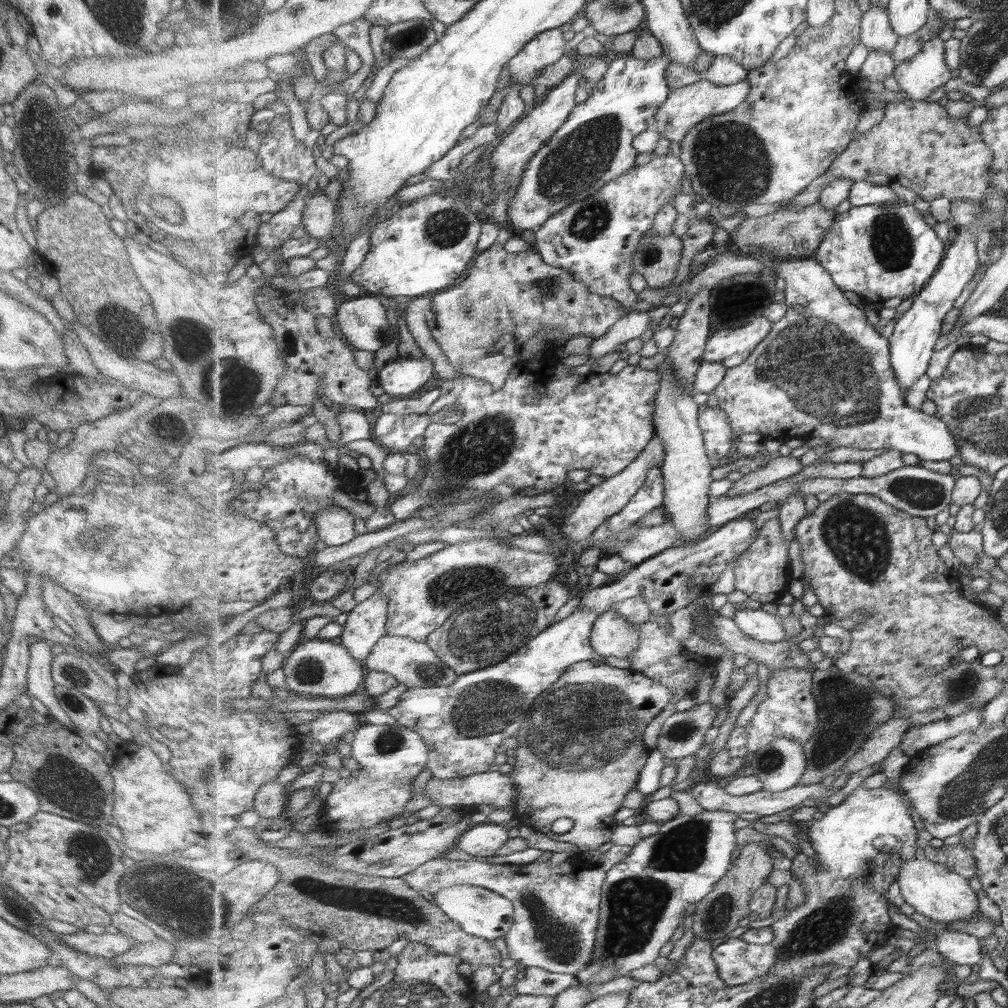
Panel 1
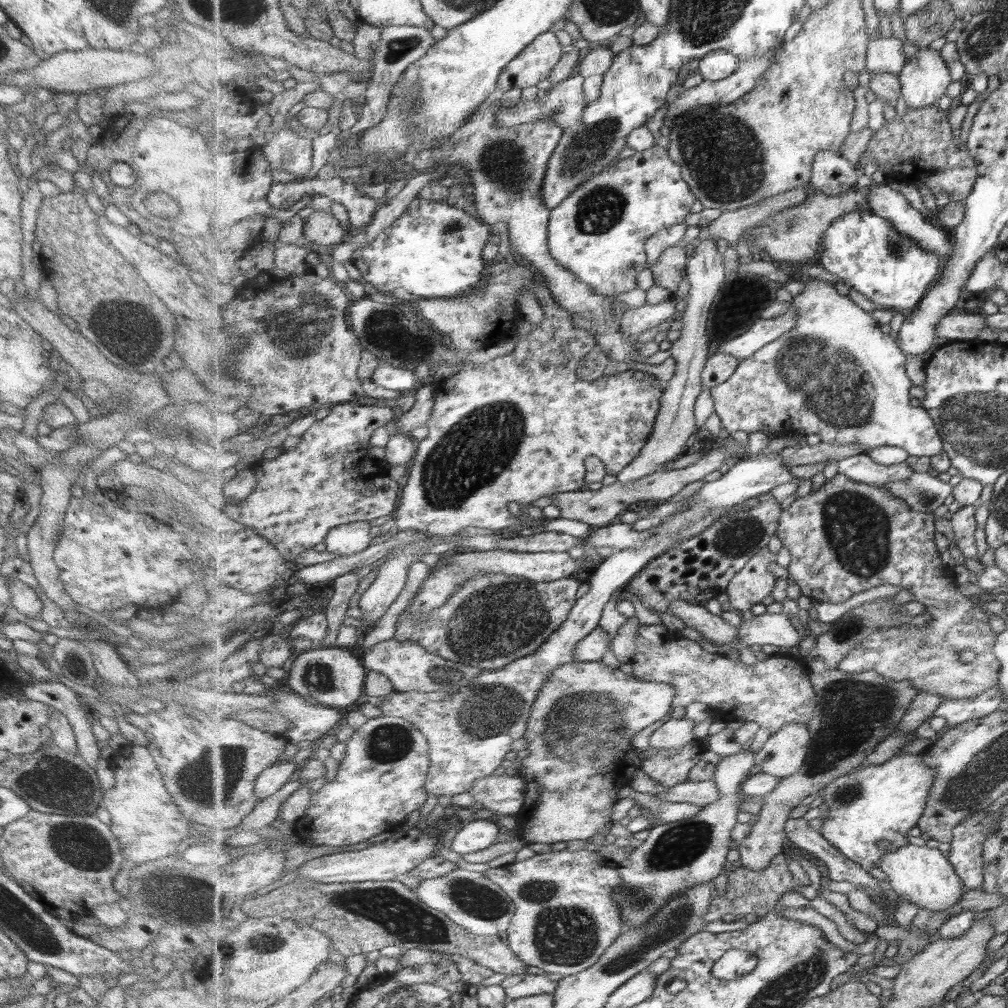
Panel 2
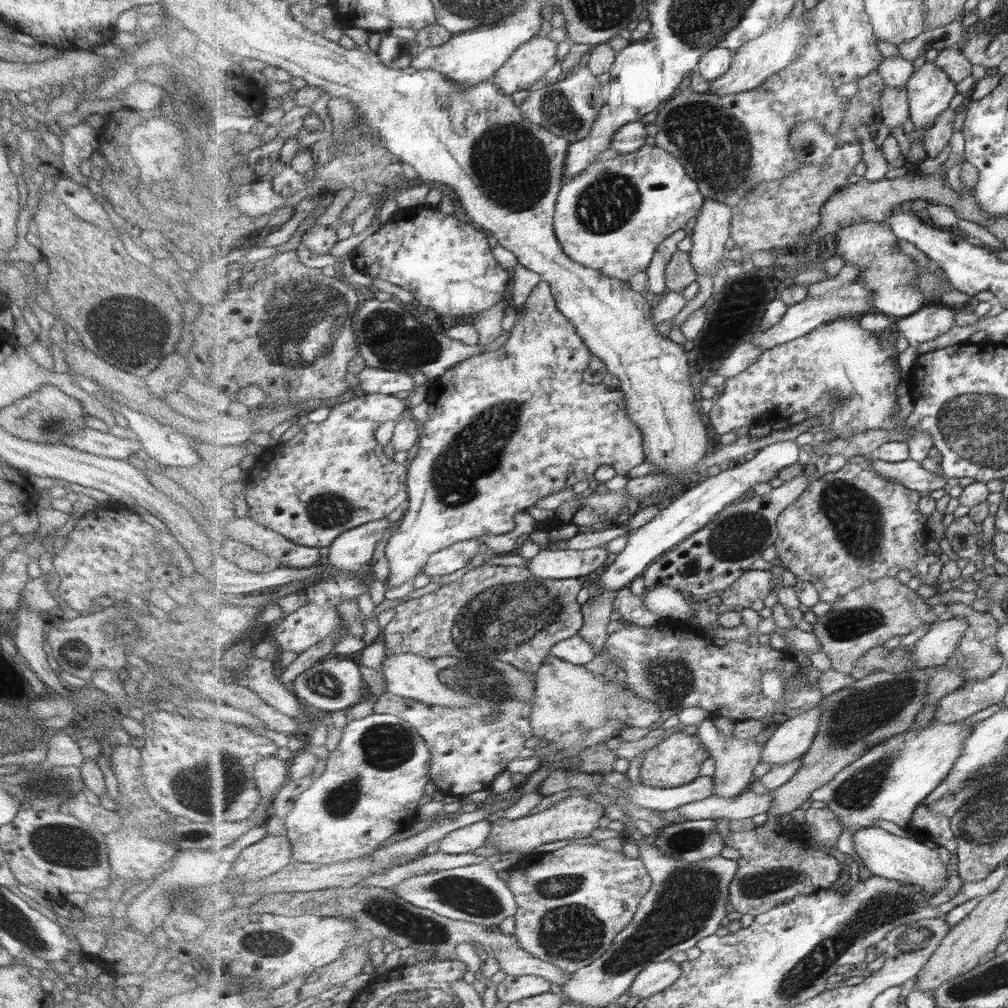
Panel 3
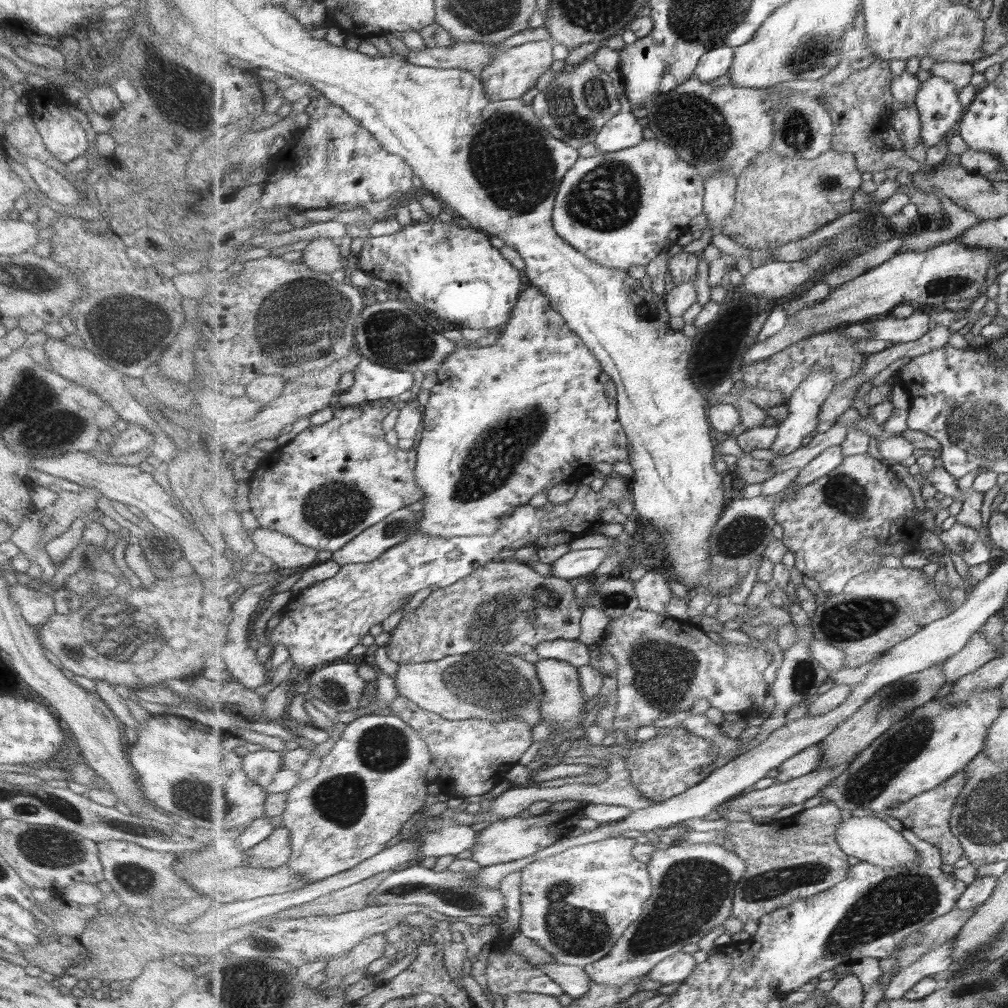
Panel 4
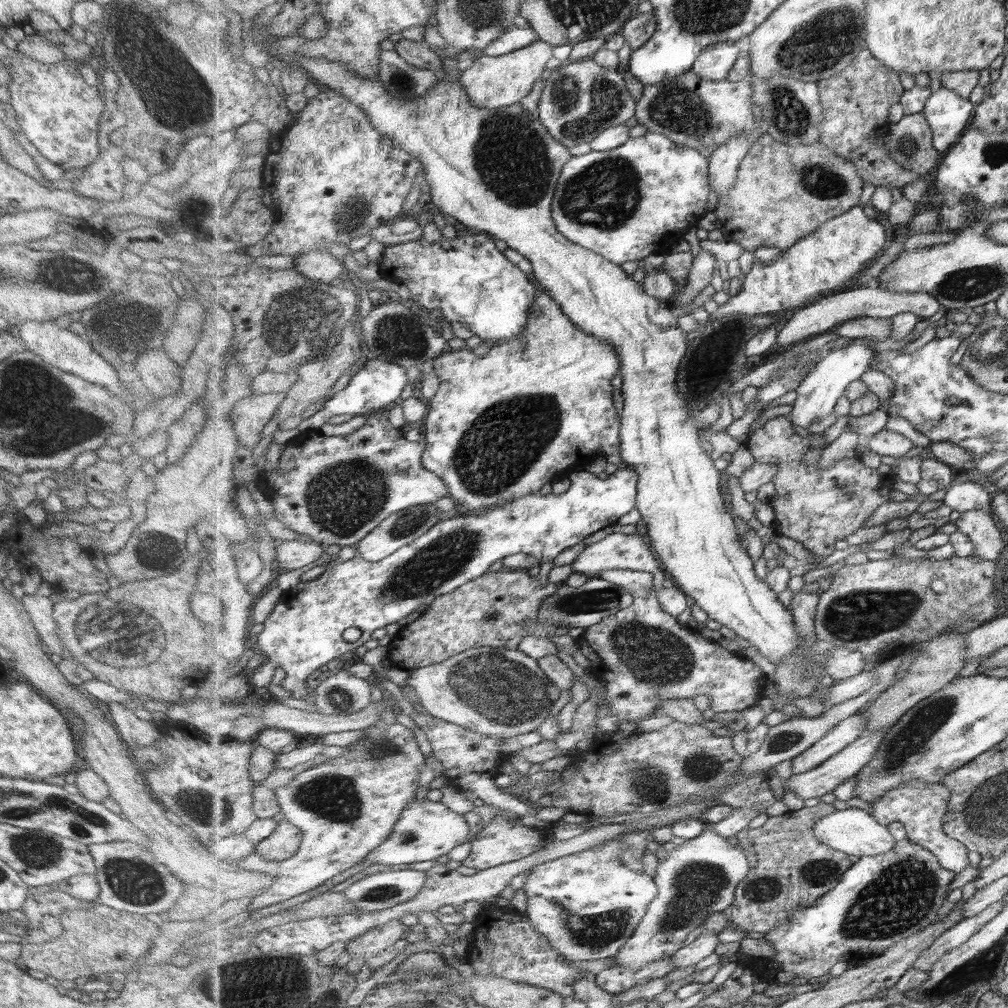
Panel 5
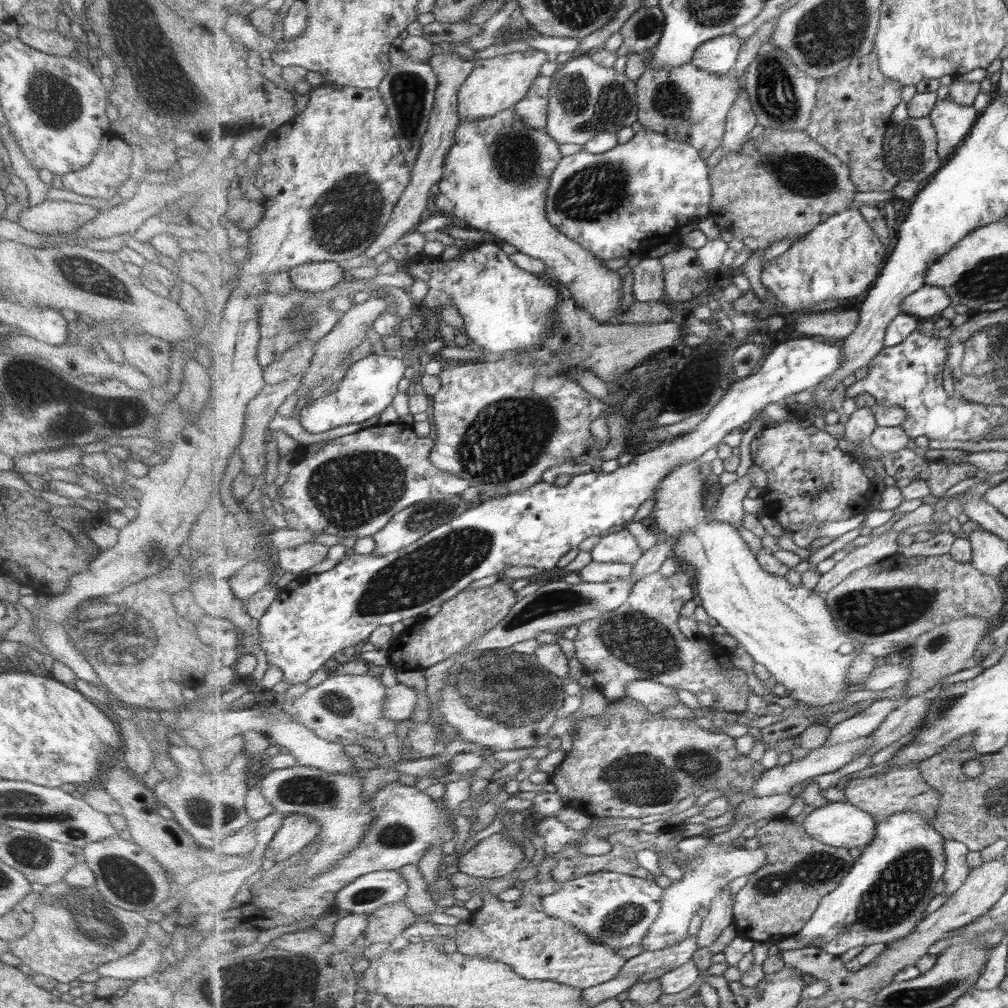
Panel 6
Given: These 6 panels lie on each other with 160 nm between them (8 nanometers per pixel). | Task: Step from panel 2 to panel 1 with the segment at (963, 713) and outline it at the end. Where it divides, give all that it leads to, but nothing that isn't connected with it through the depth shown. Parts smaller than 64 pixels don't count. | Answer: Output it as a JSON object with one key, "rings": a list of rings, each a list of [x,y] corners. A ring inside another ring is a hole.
{"rings":[[[983,706],[972,708],[961,716],[948,717],[947,720],[911,727],[905,733],[899,747],[905,757],[912,758],[926,748],[959,736],[959,733],[977,730],[984,719],[983,711]]]}

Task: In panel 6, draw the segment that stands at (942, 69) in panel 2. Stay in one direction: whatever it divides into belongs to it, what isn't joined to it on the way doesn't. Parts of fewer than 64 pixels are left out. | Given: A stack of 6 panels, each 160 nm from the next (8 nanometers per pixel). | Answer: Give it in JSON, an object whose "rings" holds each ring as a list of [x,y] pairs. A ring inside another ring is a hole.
{"rings":[[[950,96],[937,101],[929,118],[938,134],[939,154],[945,160],[962,146],[980,116],[972,105],[959,104]]]}

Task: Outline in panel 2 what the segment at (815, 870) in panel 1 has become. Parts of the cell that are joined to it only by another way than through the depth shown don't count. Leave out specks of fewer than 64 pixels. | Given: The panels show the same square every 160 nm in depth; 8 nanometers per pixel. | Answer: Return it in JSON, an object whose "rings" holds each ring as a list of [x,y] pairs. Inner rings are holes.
{"rings":[[[928,747],[915,754],[898,753],[880,765],[834,780],[822,791],[830,813],[823,821],[821,835],[864,870],[879,869],[879,861],[887,855],[884,847],[895,850],[907,846],[909,830],[924,816],[936,775],[936,768],[924,763],[927,751]],[[732,948],[713,965],[712,975],[721,980],[733,981],[753,972],[757,965],[758,958],[751,951]]]}

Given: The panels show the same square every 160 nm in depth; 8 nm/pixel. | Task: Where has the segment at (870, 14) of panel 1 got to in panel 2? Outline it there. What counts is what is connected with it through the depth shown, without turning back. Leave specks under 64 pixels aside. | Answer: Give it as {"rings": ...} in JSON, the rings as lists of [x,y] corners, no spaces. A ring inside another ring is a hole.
{"rings":[[[881,36],[870,39],[868,44],[868,63],[870,74],[890,72],[899,74],[907,64],[903,42],[899,38]]]}

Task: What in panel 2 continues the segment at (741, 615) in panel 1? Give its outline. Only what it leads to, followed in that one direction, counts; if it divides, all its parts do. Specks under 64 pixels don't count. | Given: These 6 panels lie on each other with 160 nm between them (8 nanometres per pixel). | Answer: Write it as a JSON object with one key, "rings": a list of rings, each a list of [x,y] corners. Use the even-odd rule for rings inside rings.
{"rings":[[[782,612],[778,614],[763,613],[753,616],[748,621],[742,621],[738,627],[738,634],[743,645],[753,644],[765,646],[772,644],[781,649],[794,647],[801,642],[801,634],[792,620]]]}

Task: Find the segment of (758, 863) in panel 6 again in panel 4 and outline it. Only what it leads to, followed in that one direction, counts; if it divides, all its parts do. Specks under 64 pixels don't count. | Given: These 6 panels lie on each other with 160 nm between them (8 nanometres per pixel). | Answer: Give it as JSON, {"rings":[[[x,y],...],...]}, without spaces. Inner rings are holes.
{"rings":[[[673,844],[666,850],[662,846],[657,847],[648,862],[648,870],[654,889],[648,902],[645,903],[644,914],[627,928],[625,935],[604,959],[588,964],[585,969],[592,982],[606,984],[606,986],[625,986],[641,976],[646,976],[661,961],[675,955],[683,946],[696,944],[701,938],[705,938],[710,930],[722,925],[732,916],[736,886],[747,872],[747,863],[734,851],[725,850],[722,845],[677,846]]]}

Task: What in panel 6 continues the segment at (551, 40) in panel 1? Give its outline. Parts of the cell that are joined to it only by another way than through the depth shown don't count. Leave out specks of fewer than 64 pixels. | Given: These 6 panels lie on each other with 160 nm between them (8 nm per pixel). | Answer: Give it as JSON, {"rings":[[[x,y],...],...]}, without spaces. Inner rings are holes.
{"rings":[[[533,49],[477,60],[473,72],[458,92],[461,122],[463,120],[475,120],[475,122],[487,120],[520,103],[540,76],[539,72],[543,64],[547,62],[547,56],[549,56],[548,53]]]}

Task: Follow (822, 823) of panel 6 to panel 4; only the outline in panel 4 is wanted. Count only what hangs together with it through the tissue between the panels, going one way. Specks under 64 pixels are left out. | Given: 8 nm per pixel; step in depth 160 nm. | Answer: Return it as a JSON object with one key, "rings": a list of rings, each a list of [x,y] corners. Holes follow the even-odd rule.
{"rings":[[[851,816],[848,820],[843,821],[835,832],[837,832],[837,842],[840,842],[841,849],[848,856],[887,871],[898,867],[911,867],[919,859],[917,848],[905,838],[902,832],[897,832],[885,820],[879,820],[879,818],[873,816],[870,818],[854,818]]]}

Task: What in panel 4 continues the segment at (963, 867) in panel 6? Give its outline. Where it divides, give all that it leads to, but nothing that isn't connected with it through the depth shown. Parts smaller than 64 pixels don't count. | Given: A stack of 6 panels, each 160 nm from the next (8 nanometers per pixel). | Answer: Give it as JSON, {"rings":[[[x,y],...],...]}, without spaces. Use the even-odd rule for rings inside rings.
{"rings":[[[963,769],[953,775],[952,779],[946,780],[940,787],[929,790],[923,795],[915,796],[915,799],[907,801],[907,803],[897,805],[897,807],[885,812],[885,815],[900,821],[904,828],[911,830],[916,836],[919,836],[919,839],[937,846],[941,850],[942,862],[947,865],[954,865],[955,862],[959,862],[963,858],[965,849],[963,849],[962,843],[952,832],[950,822],[957,798],[961,795],[961,790],[965,789],[969,777],[968,772]]]}

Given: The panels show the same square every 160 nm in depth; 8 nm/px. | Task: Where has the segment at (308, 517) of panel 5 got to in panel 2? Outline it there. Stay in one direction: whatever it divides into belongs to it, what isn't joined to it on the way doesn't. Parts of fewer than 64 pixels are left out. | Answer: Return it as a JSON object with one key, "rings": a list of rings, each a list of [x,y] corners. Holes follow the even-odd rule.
{"rings":[[[338,403],[337,406],[334,406],[329,414],[321,420],[316,420],[309,429],[307,429],[301,436],[301,440],[297,446],[293,449],[285,450],[282,454],[272,460],[262,460],[256,464],[256,477],[258,480],[258,487],[253,494],[250,494],[243,502],[239,504],[233,503],[221,503],[221,506],[216,502],[216,510],[221,508],[220,515],[226,515],[248,528],[254,528],[261,536],[264,536],[268,539],[273,545],[279,549],[279,552],[284,556],[285,559],[295,563],[296,558],[298,558],[298,554],[302,554],[306,550],[311,550],[313,546],[317,546],[317,544],[321,544],[321,542],[325,543],[326,536],[329,534],[329,531],[340,524],[347,524],[350,522],[357,521],[369,521],[373,520],[373,518],[381,518],[381,516],[394,516],[397,504],[399,502],[399,484],[397,481],[390,476],[388,473],[387,467],[385,467],[382,462],[377,461],[377,459],[371,456],[371,448],[374,448],[371,445],[371,435],[378,428],[384,427],[387,422],[391,422],[391,420],[396,420],[396,418],[403,413],[401,409],[393,409],[387,406],[377,406],[372,404],[369,406],[368,404],[356,404],[356,403]]]}

